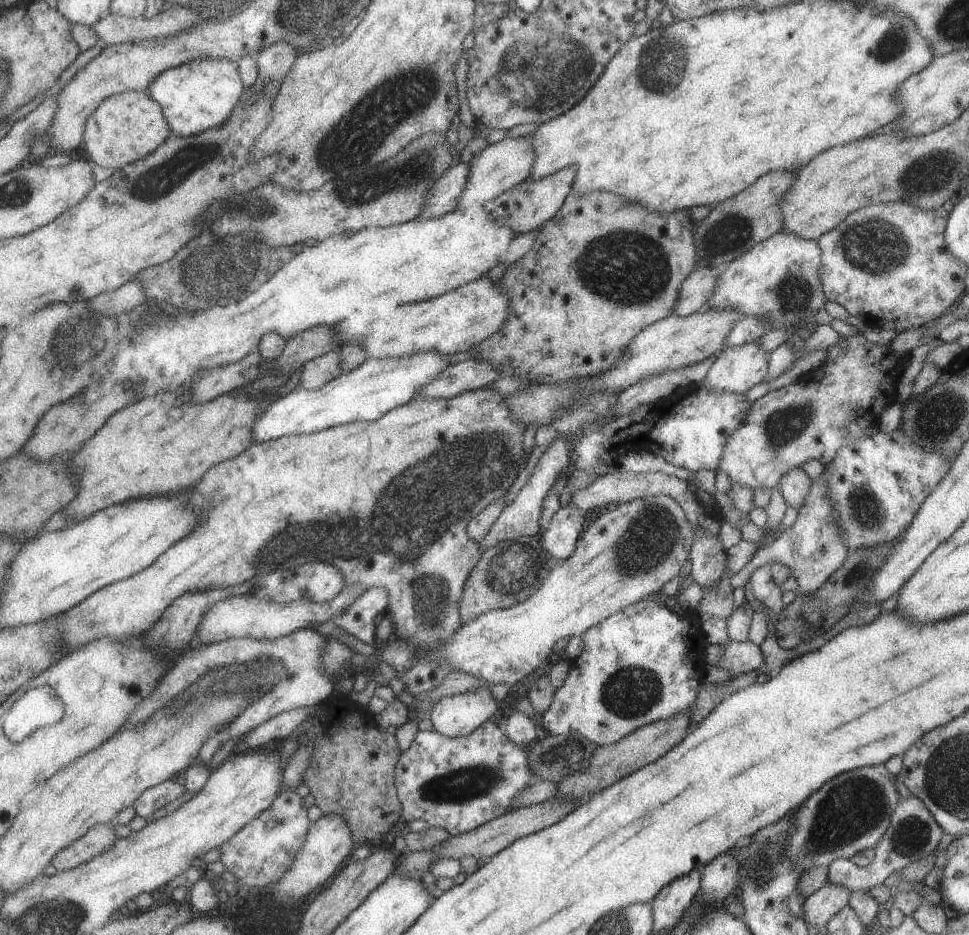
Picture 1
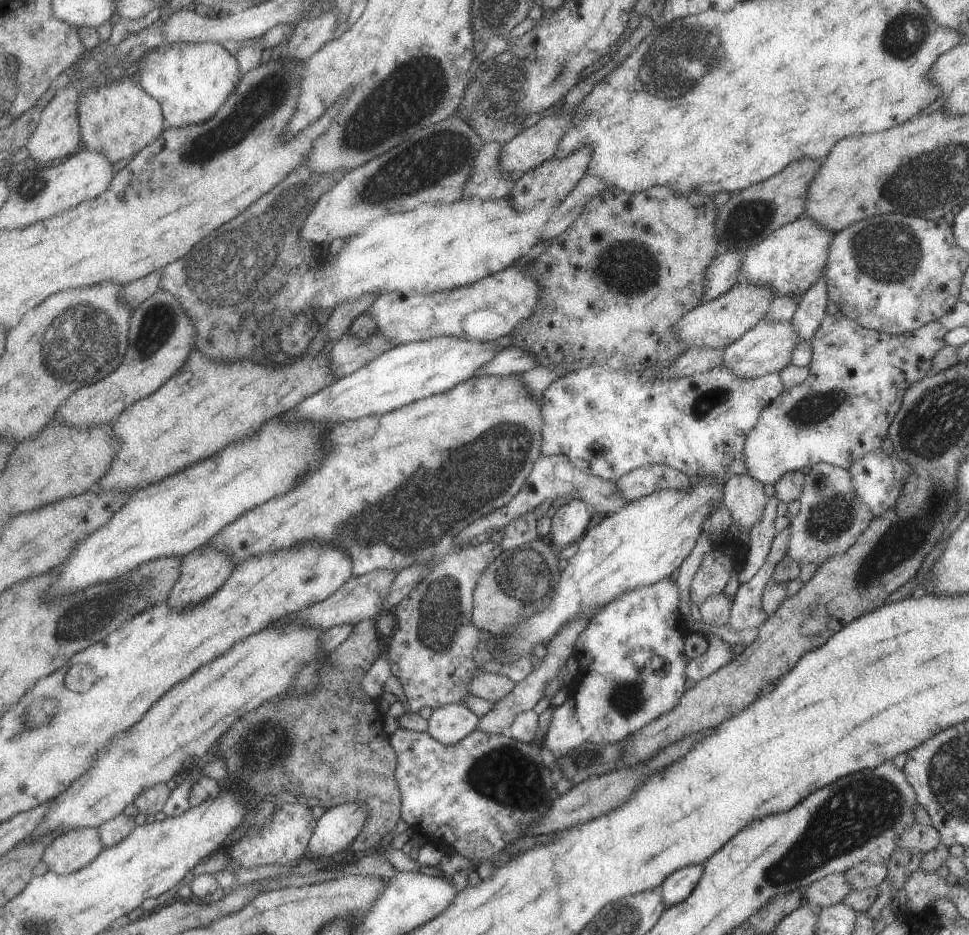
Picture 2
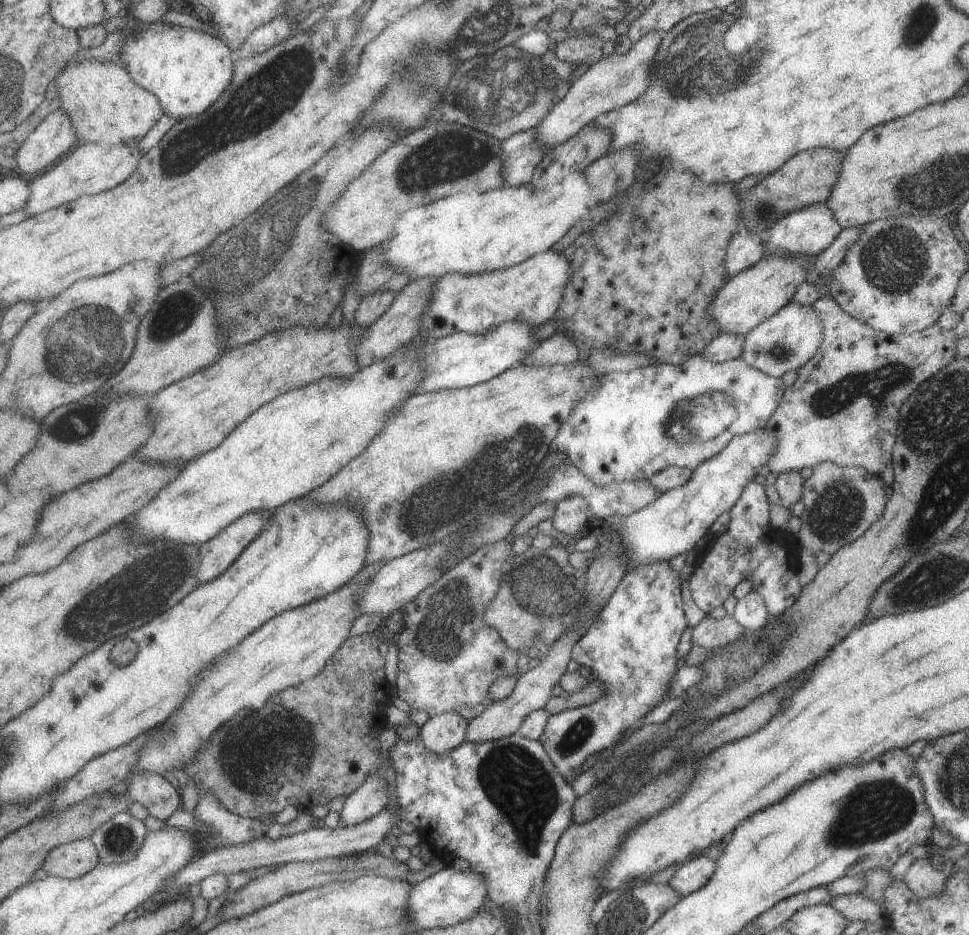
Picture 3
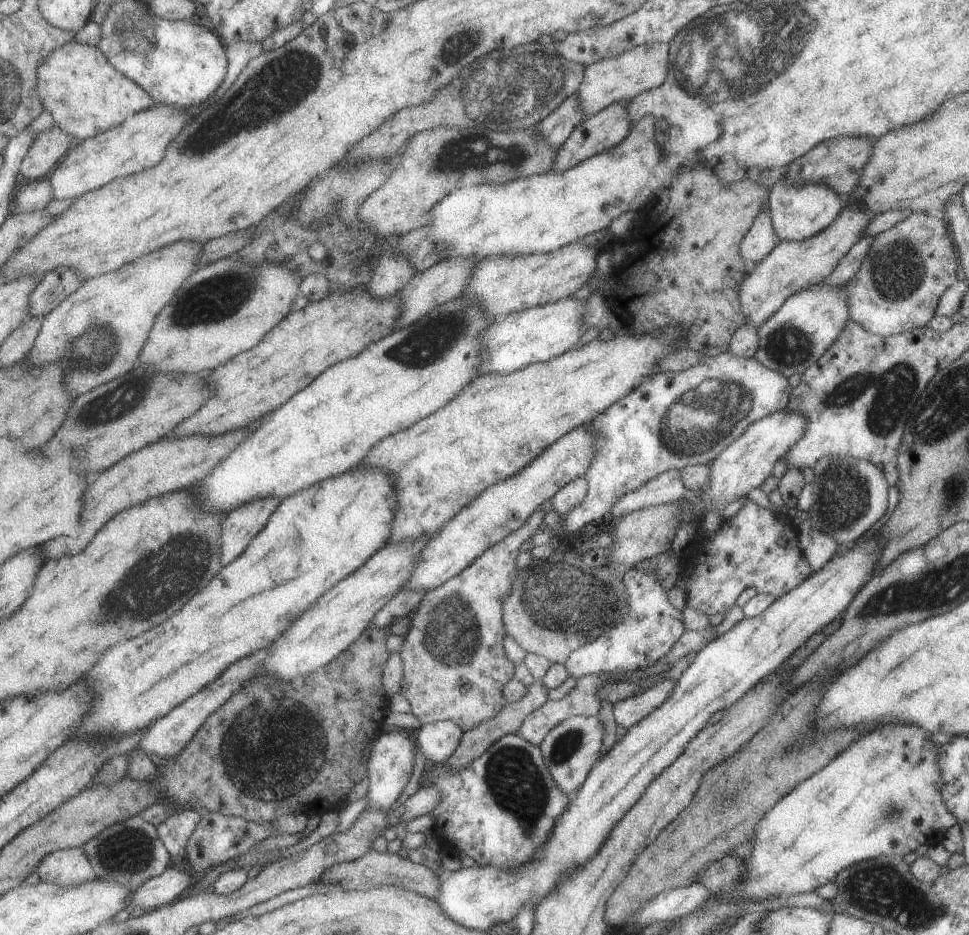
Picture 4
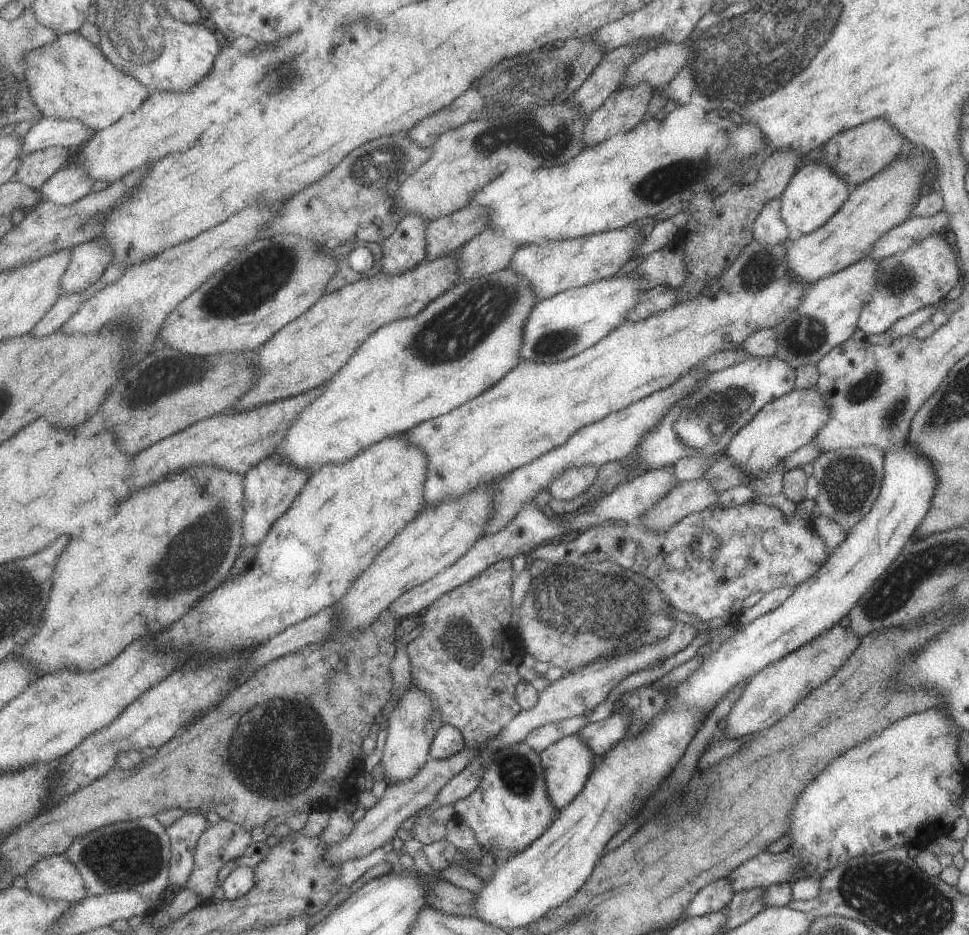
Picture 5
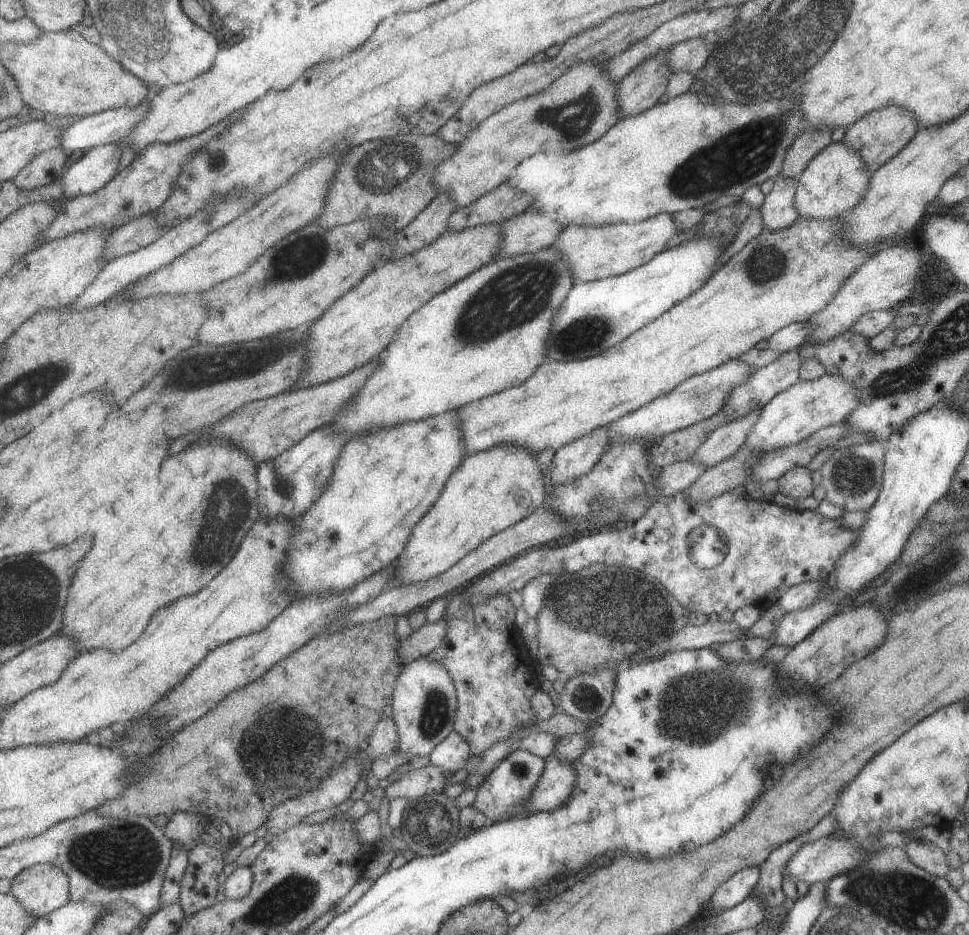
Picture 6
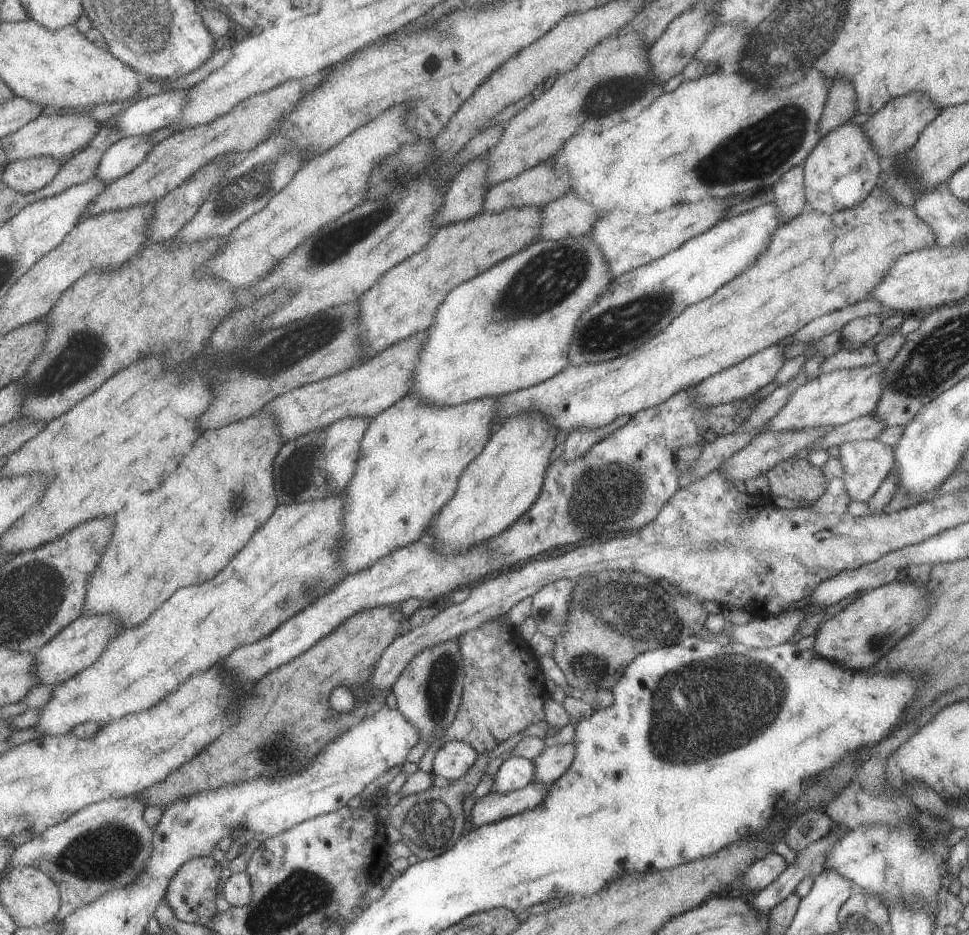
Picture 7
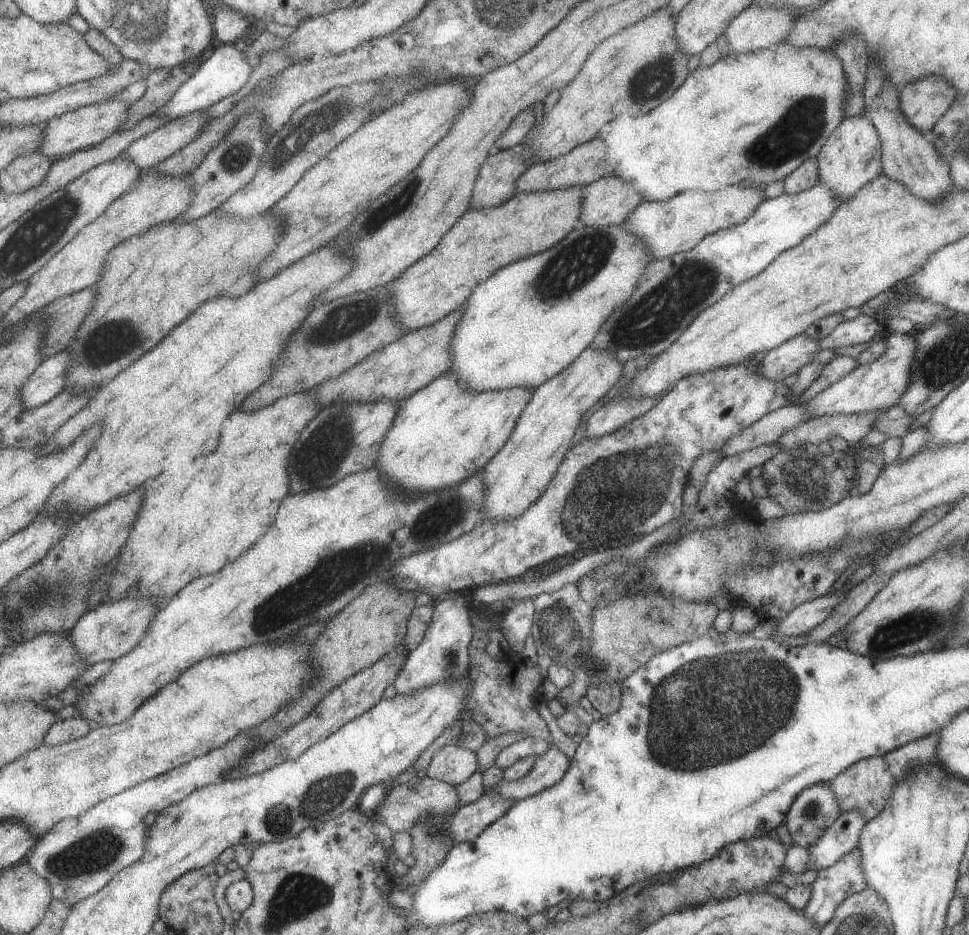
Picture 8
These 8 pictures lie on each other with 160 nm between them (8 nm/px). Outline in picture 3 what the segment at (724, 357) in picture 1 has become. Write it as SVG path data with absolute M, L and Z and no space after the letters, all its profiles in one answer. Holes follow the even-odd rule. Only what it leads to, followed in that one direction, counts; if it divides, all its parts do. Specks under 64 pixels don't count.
M790 301L775 314L757 324L744 338L739 359L762 374L780 378L788 371L797 371L817 352L821 344L821 322L811 305L801 306Z

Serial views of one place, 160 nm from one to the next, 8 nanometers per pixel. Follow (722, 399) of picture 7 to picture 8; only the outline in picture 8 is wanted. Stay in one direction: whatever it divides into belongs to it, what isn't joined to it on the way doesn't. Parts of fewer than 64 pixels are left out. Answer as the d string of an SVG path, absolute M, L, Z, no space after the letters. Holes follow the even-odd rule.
M798 334L759 357L758 373L772 381L783 381L789 374L795 374L802 366L814 360L814 354L821 350L820 344Z

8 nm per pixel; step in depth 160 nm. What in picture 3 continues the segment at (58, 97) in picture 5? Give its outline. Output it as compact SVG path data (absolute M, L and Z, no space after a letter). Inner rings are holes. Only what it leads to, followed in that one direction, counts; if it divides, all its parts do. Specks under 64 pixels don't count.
M74 59L63 66L53 81L57 94L59 94L60 108L67 114L76 138L84 143L95 143L115 146L133 139L141 139L145 133L159 120L162 115L162 108L157 97L153 93L147 92L141 86L135 84L127 71L119 65L111 62L99 62L99 60L79 60Z

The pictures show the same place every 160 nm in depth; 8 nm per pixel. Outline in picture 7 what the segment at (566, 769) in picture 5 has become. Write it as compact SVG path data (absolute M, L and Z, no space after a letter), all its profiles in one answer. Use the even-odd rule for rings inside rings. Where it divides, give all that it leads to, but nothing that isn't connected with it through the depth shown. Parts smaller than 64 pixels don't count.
M531 782L525 787L508 793L491 791L489 794L475 800L469 812L471 829L500 821L504 818L519 814L524 810L531 810L537 806L548 791L548 786Z

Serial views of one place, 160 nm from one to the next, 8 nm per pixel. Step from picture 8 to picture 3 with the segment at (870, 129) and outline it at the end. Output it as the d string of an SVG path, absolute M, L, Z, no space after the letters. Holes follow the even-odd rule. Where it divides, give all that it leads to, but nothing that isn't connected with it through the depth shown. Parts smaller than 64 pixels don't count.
M825 203L813 204L811 206L803 206L801 210L791 210L789 214L781 216L777 222L773 222L762 238L764 256L773 256L771 251L779 248L784 252L782 256L817 256L821 251L825 250L835 236L839 234L840 227L833 218L831 210L827 210Z

